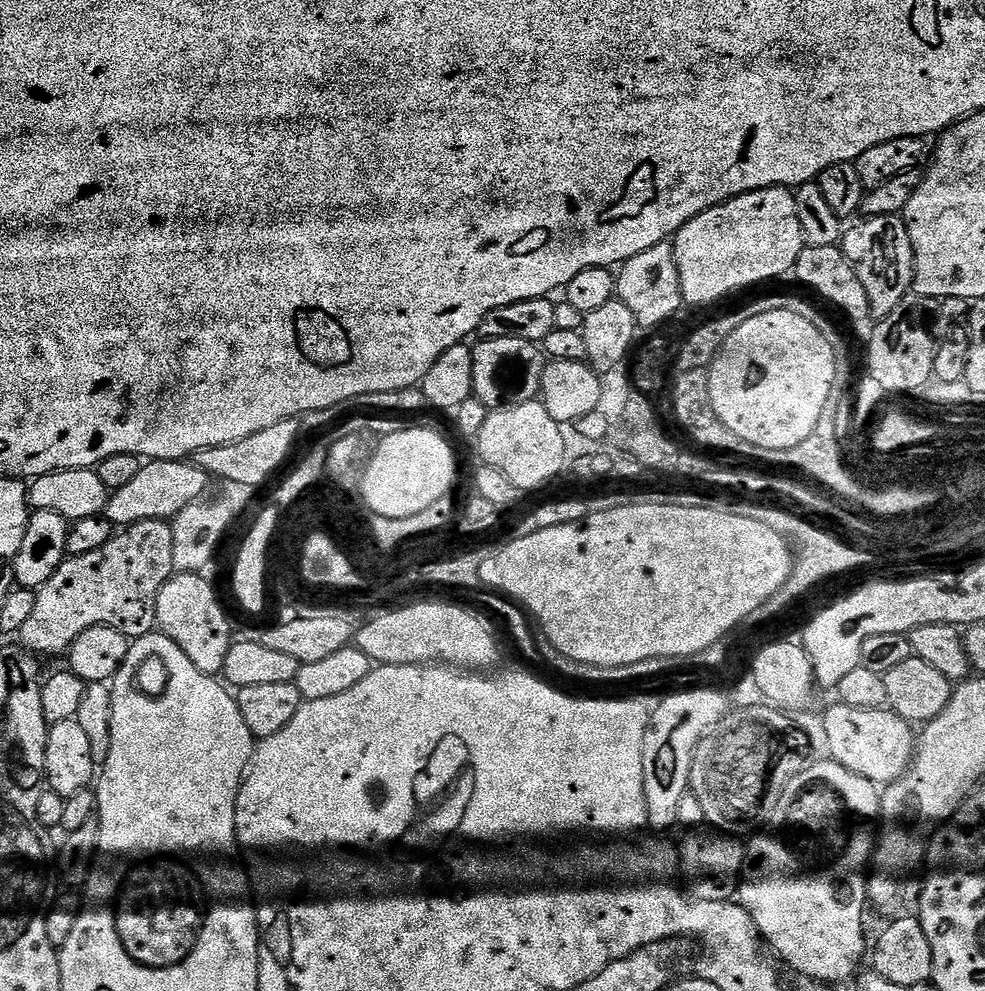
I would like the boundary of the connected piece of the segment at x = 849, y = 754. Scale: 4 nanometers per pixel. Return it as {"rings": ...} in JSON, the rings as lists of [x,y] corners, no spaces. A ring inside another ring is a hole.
{"rings":[[[839,702],[824,716],[824,740],[828,743],[827,755],[848,770],[854,770],[867,780],[887,786],[903,775],[916,751],[917,737],[905,717],[883,708],[859,708]]]}

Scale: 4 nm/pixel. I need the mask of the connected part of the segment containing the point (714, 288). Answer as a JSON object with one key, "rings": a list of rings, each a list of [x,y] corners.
{"rings":[[[759,188],[743,192],[724,204],[714,206],[686,222],[675,234],[672,249],[678,262],[678,278],[682,286],[685,305],[712,304],[739,288],[784,276],[796,267],[800,251],[806,247],[802,238],[802,226],[798,226],[798,210],[795,195],[787,188]]]}

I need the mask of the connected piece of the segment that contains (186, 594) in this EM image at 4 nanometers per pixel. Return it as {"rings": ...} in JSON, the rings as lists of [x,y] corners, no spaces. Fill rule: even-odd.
{"rings":[[[194,572],[173,575],[158,594],[156,622],[163,635],[182,646],[182,654],[186,654],[186,658],[190,658],[190,662],[194,662],[198,670],[202,670],[207,676],[216,676],[224,671],[226,654],[232,649],[234,635],[232,636],[232,624],[228,621],[211,582],[203,580],[204,578]]]}

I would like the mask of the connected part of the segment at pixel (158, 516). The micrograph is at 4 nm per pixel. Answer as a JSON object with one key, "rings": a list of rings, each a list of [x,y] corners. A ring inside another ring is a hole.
{"rings":[[[149,460],[128,485],[115,489],[108,497],[106,519],[117,529],[147,520],[171,521],[186,506],[197,503],[208,488],[210,477],[195,462],[184,460]]]}

